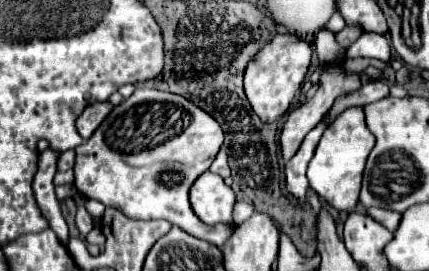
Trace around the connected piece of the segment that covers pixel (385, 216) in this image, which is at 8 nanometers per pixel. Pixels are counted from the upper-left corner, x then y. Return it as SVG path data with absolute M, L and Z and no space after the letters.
M368 208L366 210L374 220L380 220L380 224L388 226L390 232L394 232L394 228L398 228L398 222L402 218L402 214L392 212L392 210L382 210L382 208Z

